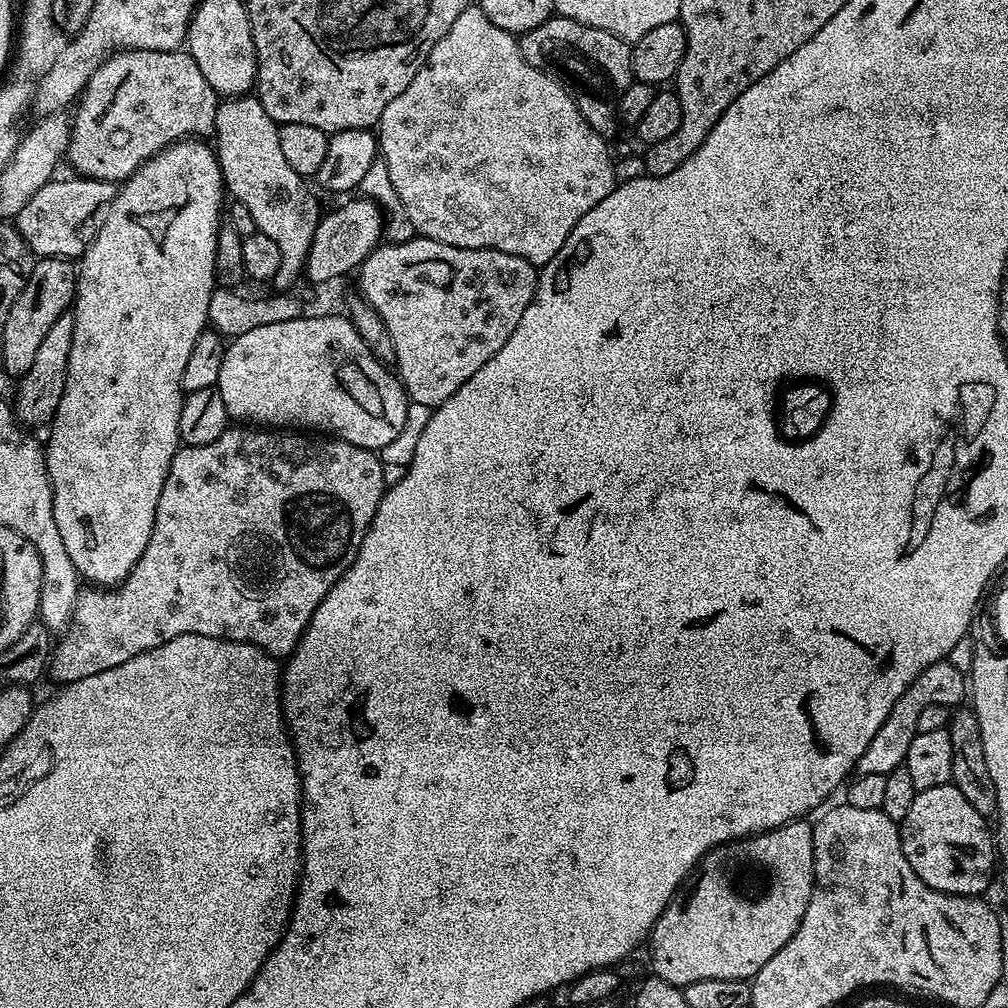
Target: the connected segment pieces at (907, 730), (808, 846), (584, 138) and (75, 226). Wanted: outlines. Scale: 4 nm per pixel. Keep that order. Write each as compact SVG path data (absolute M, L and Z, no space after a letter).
M948 659L934 662L934 666L926 666L926 670L922 670L922 674L918 674L918 678L914 678L914 682L910 682L906 694L902 694L898 698L898 702L894 702L894 710L890 710L886 722L882 722L882 726L878 726L878 734L874 734L874 738L870 738L870 746L866 746L866 754L862 754L862 758L858 758L855 771L859 774L887 776L889 772L901 767L910 750L910 742L914 742L918 732L918 718L924 707L939 704L956 706L963 701L960 700L963 696L965 699L965 673L960 672Z
M807 819L792 820L769 832L757 832L754 836L729 840L727 844L711 848L687 881L686 891L681 890L672 897L652 927L651 971L681 990L690 982L702 982L702 978L748 980L756 976L758 970L794 938L802 914L806 914L806 906L810 906L813 886L814 834Z
M478 6L462 10L454 26L442 34L442 38L430 50L426 62L414 74L414 82L382 110L382 118L378 125L378 152L386 162L386 170L390 170L390 182L402 202L405 214L416 227L417 233L427 240L442 242L459 248L493 248L502 250L506 254L514 254L526 262L543 266L562 250L562 242L570 238L570 230L578 226L582 214L586 210L594 210L606 194L610 194L614 187L614 156L608 153L609 141L598 135L586 122L586 118L580 112L576 101L572 99L572 93L548 72L541 68L530 66L530 62L524 60L520 49L519 39L513 33L502 30L502 26L494 26L490 18Z
M60 179L49 180L38 194L34 194L34 198L30 198L30 202L26 202L26 206L22 206L14 218L14 226L37 257L53 256L75 261L96 239L98 217L112 203L118 188L111 180Z

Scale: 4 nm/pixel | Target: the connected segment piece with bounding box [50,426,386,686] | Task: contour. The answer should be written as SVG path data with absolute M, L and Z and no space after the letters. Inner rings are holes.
M229 426L214 442L206 442L206 446L182 446L174 454L170 462L170 470L166 474L166 482L162 486L162 494L158 498L158 510L154 518L154 530L150 534L150 542L146 542L146 550L142 558L134 566L123 584L105 590L100 586L81 587L76 608L67 628L60 640L55 641L54 651L50 656L50 676L67 686L82 678L90 678L90 674L102 674L102 670L114 670L114 666L122 666L122 662L130 662L138 654L146 654L146 650L154 650L154 646L162 646L170 642L170 638L178 638L182 634L202 634L210 638L223 640L243 640L260 648L269 656L287 658L296 649L296 643L302 638L314 610L318 610L318 602L330 594L330 586L346 574L346 570L358 558L358 550L362 546L362 538L366 538L366 530L374 518L376 508L386 491L384 484L385 465L375 451L359 448L345 440L335 438L316 438L307 440L307 435L283 436L280 430L257 430L252 426Z

